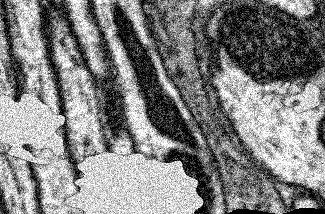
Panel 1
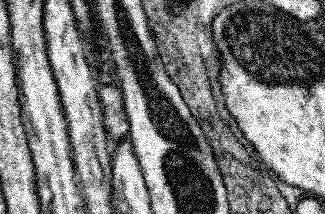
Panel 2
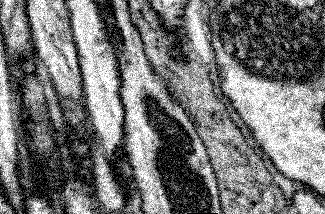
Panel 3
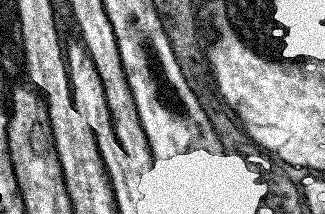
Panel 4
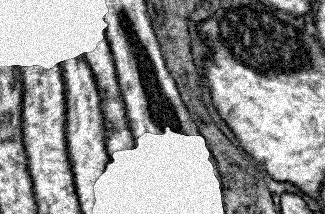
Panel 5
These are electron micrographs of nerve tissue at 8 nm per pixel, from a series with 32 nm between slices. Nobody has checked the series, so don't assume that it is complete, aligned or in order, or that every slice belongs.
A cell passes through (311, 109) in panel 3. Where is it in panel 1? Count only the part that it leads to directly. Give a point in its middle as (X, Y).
(271, 77)

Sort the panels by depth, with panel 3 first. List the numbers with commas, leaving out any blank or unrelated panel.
3, 2, 1, 5, 4

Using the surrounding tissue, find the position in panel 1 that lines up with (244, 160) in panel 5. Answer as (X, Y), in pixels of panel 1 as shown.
(243, 160)

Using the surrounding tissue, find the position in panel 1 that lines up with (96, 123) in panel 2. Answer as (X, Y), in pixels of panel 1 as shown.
(94, 121)

